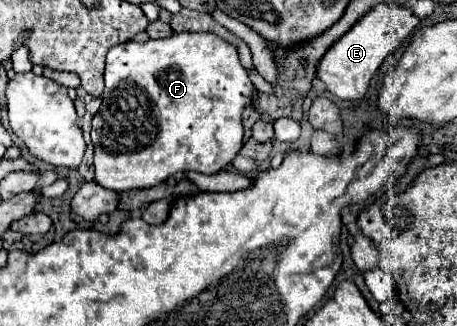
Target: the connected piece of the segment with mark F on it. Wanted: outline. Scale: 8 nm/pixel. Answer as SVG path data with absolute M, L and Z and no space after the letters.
M177 32L169 38L123 42L109 50L105 64L103 104L93 116L91 140L95 146L95 182L107 190L123 192L153 188L179 172L221 172L243 148L243 110L257 90L239 62L235 44L213 32Z

